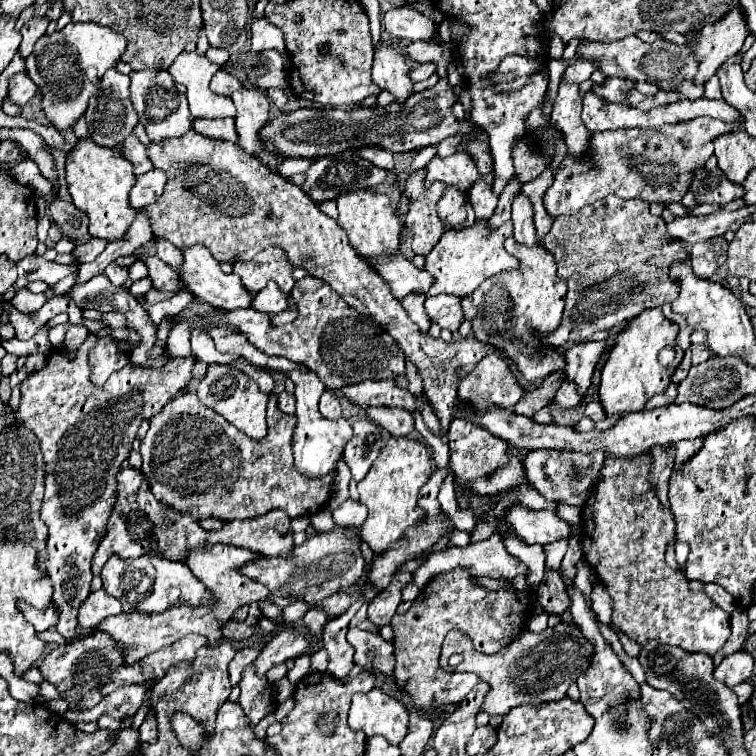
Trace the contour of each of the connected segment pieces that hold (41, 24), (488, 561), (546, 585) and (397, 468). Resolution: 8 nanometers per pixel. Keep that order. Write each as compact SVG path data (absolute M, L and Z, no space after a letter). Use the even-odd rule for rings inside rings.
M34 16L30 18L24 26L22 26L22 44L20 44L20 52L22 56L30 56L32 46L38 38L42 38L46 34L46 26L48 26L48 16Z
M492 534L488 540L478 542L478 544L470 544L466 548L446 548L446 550L438 550L432 552L426 562L414 572L414 584L418 584L420 588L424 588L428 584L428 580L440 572L450 572L452 568L466 568L472 576L486 576L486 578L504 578L510 580L512 576L518 574L528 574L526 564L522 564L518 558L510 556L502 544L502 536L500 534Z
M546 570L544 580L538 586L538 602L546 614L562 616L570 608L570 598L566 594L564 582L558 574L558 570Z
M390 438L386 446L382 448L378 460L372 464L370 472L366 474L366 480L358 482L360 502L346 500L338 510L332 512L334 522L341 527L356 528L356 536L359 539L361 539L362 528L364 541L360 540L360 550L365 560L372 562L374 552L376 554L384 552L390 542L402 538L408 526L424 518L424 510L418 506L418 494L420 494L420 488L428 482L430 474L432 474L430 458L422 442L412 438ZM366 506L368 506L368 512L366 512Z

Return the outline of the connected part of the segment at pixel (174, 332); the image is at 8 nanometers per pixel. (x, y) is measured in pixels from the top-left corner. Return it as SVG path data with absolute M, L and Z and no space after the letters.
M172 318L172 330L168 334L168 354L171 357L191 357L201 362L190 351L190 324L186 320Z

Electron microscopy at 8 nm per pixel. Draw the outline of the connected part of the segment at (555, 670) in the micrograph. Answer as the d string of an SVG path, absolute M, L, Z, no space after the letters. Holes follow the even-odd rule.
M560 622L558 626L548 628L540 634L526 630L510 646L506 646L500 652L490 654L490 656L472 648L470 638L464 632L458 632L458 630L448 632L444 646L442 646L440 666L446 672L478 674L482 682L490 684L490 692L486 694L480 712L486 712L490 716L504 716L514 706L522 706L522 704L538 706L544 702L562 700L566 696L568 686L580 676L582 670L588 668L590 658L592 658L592 644L584 636L580 636L580 632L574 624ZM456 652L460 652L464 656L464 662L458 664L456 668L450 668L448 658Z

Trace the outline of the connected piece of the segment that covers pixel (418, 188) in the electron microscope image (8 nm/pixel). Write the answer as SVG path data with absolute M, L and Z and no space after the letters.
M416 170L406 184L406 196L410 196L412 204L406 214L406 228L412 238L412 250L416 254L426 256L434 244L438 244L444 226L438 220L436 204L446 190L444 184L436 182L430 188L424 188L424 170Z

